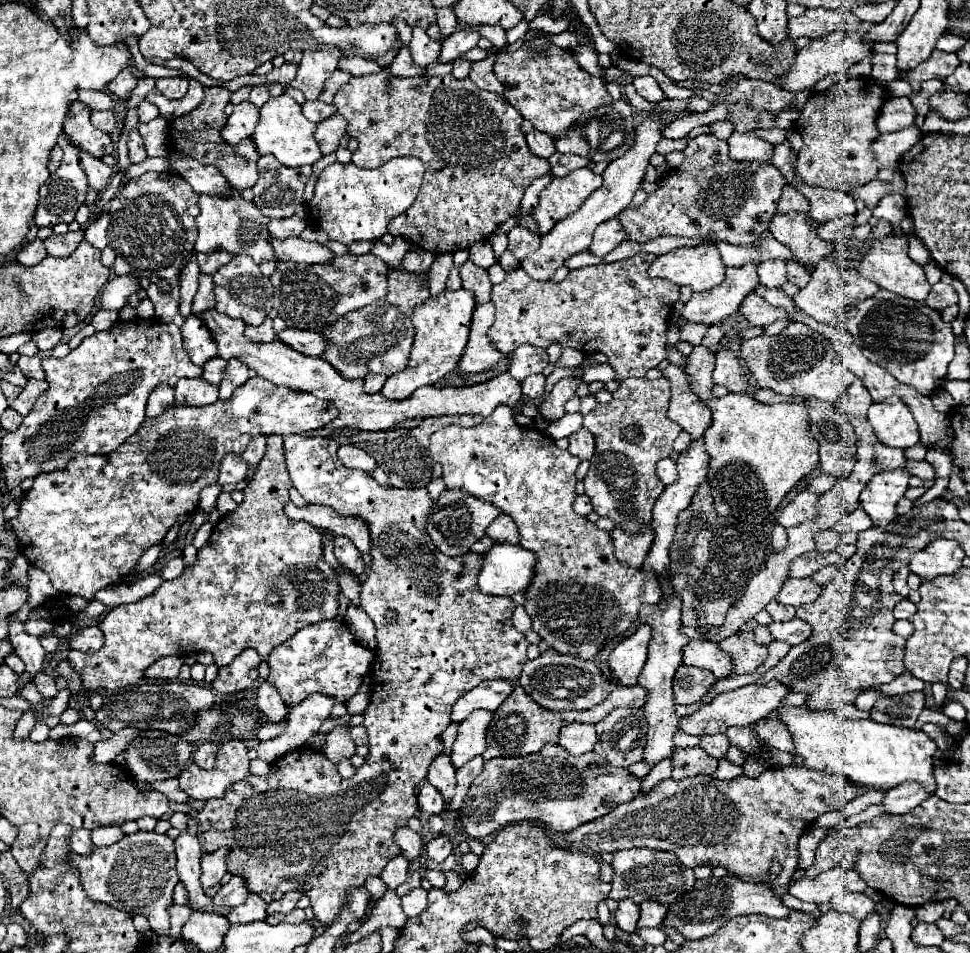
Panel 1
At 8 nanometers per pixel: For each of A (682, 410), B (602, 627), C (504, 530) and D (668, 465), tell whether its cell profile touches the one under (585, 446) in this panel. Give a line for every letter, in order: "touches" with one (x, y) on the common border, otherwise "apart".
A: apart
B: touches (574, 454)
C: apart
D: apart

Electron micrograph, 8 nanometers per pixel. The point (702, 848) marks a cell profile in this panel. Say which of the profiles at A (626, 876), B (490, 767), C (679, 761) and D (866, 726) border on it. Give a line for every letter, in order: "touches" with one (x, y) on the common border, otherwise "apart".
A: touches (656, 850)
B: touches (603, 815)
C: touches (691, 776)
D: touches (834, 773)

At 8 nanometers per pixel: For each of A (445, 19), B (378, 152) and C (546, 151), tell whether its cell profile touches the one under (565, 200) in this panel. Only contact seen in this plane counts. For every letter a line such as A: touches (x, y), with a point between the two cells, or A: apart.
A: apart
B: touches (535, 222)
C: apart

